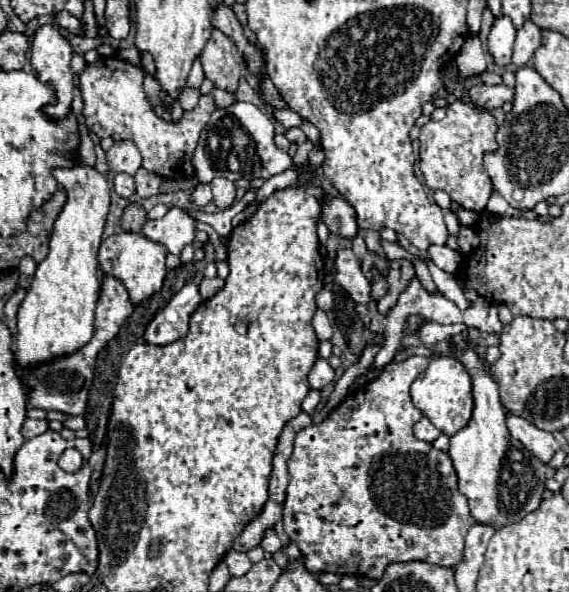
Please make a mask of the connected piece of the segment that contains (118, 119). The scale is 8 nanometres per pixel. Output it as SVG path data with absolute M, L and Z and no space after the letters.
M99 58L97 64L87 66L81 74L79 74L79 90L83 96L83 116L87 120L87 128L91 132L95 132L99 138L107 138L109 134L113 136L113 140L133 140L143 156L143 168L163 176L163 178L189 178L193 176L193 150L197 146L199 134L203 130L203 126L207 124L211 112L215 110L215 102L213 96L201 96L199 104L195 110L185 112L181 122L165 122L159 116L155 116L153 108L149 106L145 92L143 92L143 68L141 66L133 66L125 60L117 60L117 58Z

